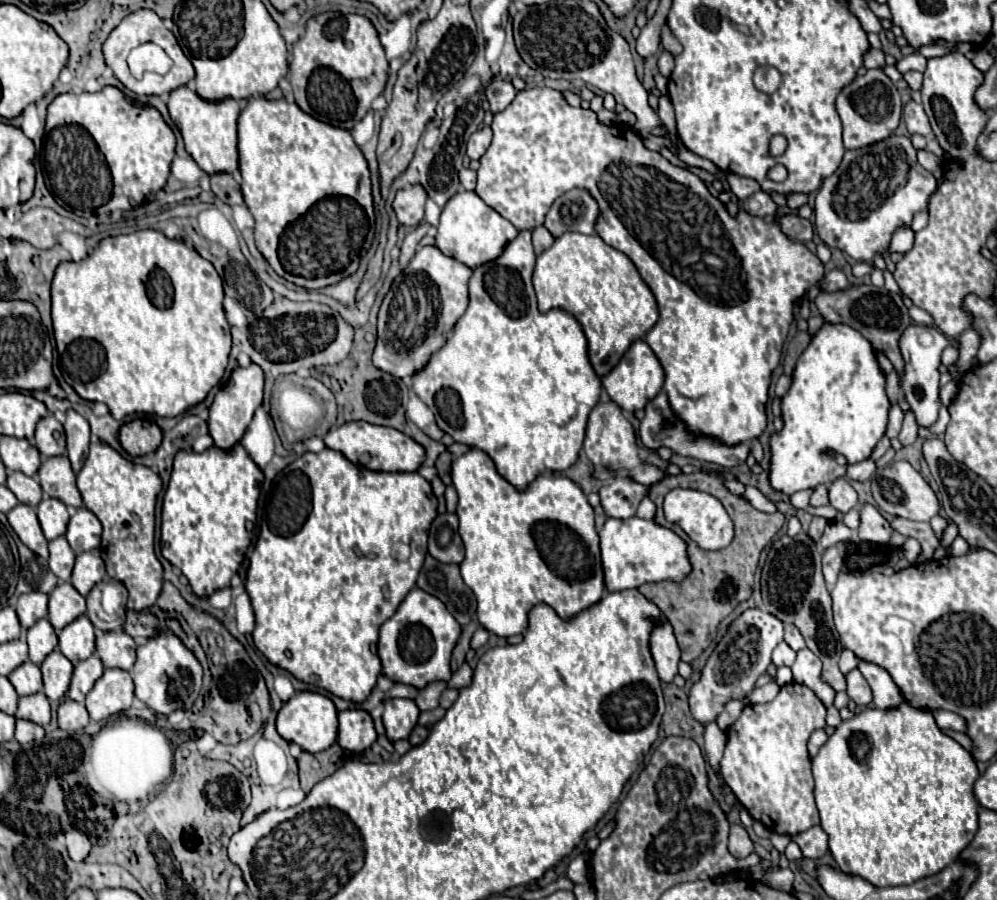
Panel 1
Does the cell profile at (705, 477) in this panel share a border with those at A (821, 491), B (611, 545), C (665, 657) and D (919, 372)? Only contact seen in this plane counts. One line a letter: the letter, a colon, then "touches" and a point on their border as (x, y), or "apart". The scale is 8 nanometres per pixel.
A: apart
B: touches (686, 554)
C: touches (675, 637)
D: apart

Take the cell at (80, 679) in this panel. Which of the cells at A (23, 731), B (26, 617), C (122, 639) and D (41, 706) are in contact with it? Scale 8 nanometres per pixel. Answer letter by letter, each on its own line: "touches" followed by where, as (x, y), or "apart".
A: apart
B: apart
C: touches (100, 659)
D: apart

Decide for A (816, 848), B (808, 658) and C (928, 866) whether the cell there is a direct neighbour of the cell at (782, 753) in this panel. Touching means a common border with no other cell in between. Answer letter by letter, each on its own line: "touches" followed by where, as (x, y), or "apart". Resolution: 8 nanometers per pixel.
A: touches (806, 830)
B: touches (812, 692)
C: touches (813, 792)

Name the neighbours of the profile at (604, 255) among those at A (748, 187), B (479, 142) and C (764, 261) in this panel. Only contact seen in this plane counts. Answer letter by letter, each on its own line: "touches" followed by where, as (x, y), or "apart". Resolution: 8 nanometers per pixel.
A: apart
B: apart
C: touches (638, 274)

